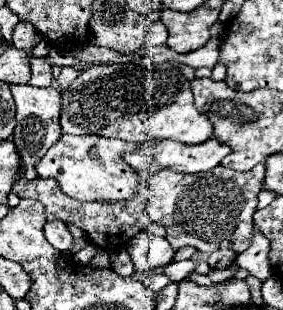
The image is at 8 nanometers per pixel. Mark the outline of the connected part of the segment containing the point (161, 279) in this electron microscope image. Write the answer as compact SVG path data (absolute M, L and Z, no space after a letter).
M145 272L145 274L135 274L137 280L141 280L153 294L157 294L163 286L169 284L169 278L165 274L155 274L155 272Z

